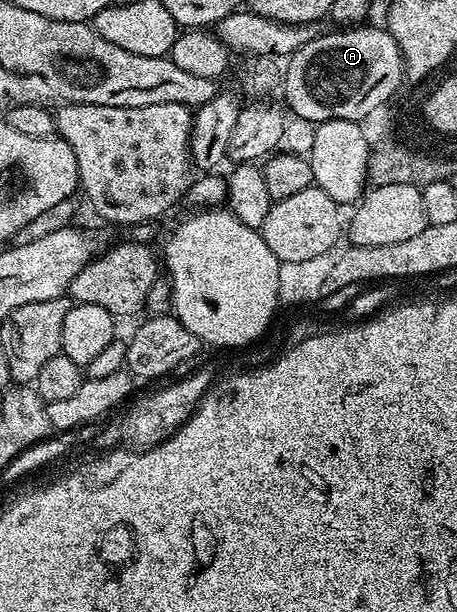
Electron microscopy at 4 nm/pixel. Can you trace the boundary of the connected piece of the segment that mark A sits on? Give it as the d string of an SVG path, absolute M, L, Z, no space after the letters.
M382 26L349 27L331 29L331 32L320 33L309 45L305 45L297 54L291 56L288 76L285 78L283 94L287 101L290 114L304 119L310 125L318 125L325 121L344 119L360 121L367 113L377 106L385 106L392 102L395 90L405 83L403 54L397 41Z

